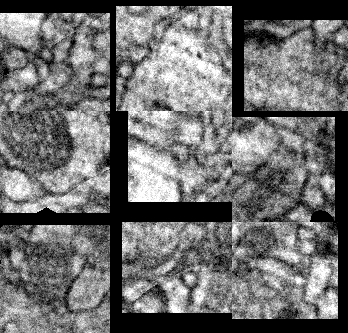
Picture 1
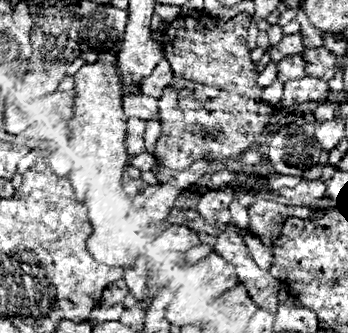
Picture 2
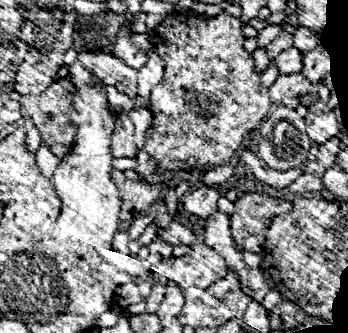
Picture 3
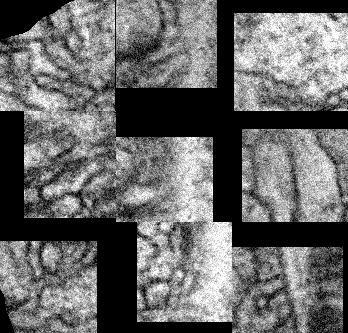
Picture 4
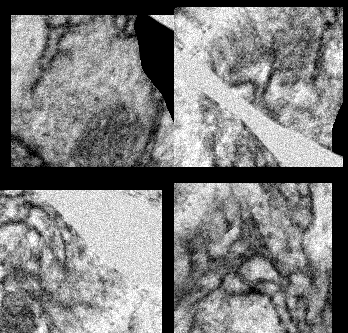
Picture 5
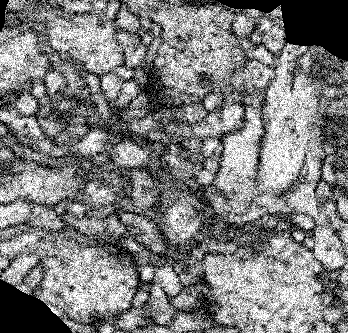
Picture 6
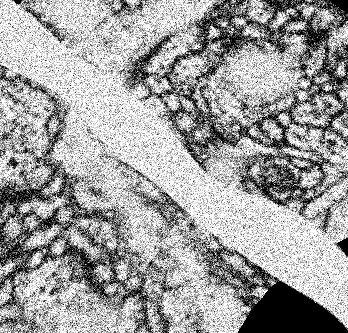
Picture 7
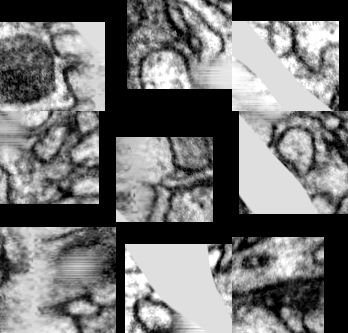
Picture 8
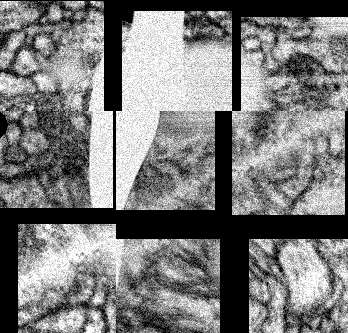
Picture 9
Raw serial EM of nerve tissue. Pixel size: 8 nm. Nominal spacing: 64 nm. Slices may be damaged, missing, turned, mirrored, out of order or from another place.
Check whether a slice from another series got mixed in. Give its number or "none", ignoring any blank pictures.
8

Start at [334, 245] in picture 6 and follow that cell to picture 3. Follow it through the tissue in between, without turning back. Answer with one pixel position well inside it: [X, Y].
[49, 111]

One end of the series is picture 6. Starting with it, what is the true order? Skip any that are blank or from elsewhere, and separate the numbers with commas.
6, 4, 7, 5, 2, 3, 1, 9

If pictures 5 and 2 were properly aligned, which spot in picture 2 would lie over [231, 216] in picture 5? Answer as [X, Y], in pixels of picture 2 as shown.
[238, 222]

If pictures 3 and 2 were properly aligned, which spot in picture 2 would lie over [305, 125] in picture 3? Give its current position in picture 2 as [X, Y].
[316, 126]

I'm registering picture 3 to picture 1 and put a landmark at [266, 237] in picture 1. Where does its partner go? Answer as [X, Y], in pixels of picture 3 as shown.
[99, 34]

